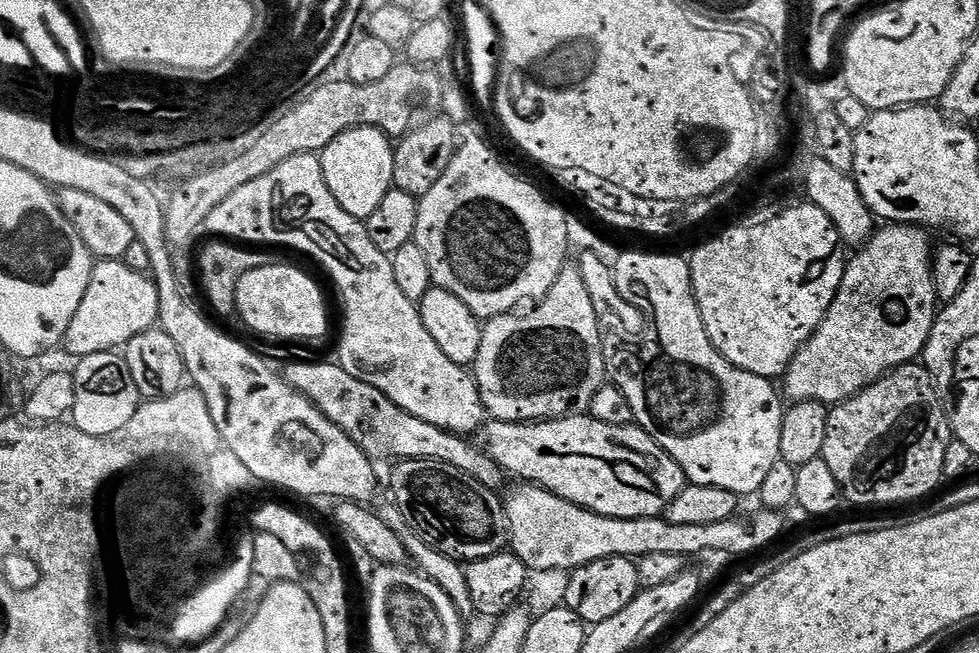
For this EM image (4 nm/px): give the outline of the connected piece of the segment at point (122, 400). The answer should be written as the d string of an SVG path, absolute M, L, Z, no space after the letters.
M112 350L91 352L88 356L79 357L75 364L76 407L74 419L86 434L110 436L112 430L130 422L130 418L140 407L142 403L141 385L137 383L129 370L127 359Z

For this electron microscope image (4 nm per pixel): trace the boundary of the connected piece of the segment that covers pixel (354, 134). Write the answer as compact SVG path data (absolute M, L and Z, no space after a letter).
M370 124L346 128L319 153L319 158L324 181L326 186L330 186L330 194L334 194L334 198L338 198L338 202L342 206L342 210L346 210L346 214L365 222L370 218L370 214L374 214L374 210L378 210L378 202L382 202L382 198L386 198L386 194L394 186L395 180L392 179L398 176L393 141L382 129Z

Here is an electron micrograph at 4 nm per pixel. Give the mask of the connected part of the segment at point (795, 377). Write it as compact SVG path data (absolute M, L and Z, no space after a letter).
M895 224L892 232L886 232L881 227L873 231L867 243L859 249L861 252L845 263L828 313L811 333L812 344L800 352L796 368L792 368L792 392L796 392L796 396L820 396L820 406L835 406L858 395L877 380L884 379L893 370L899 369L896 368L899 364L921 355L923 344L938 315L932 277L934 244L928 241L924 232L927 231L915 224Z

